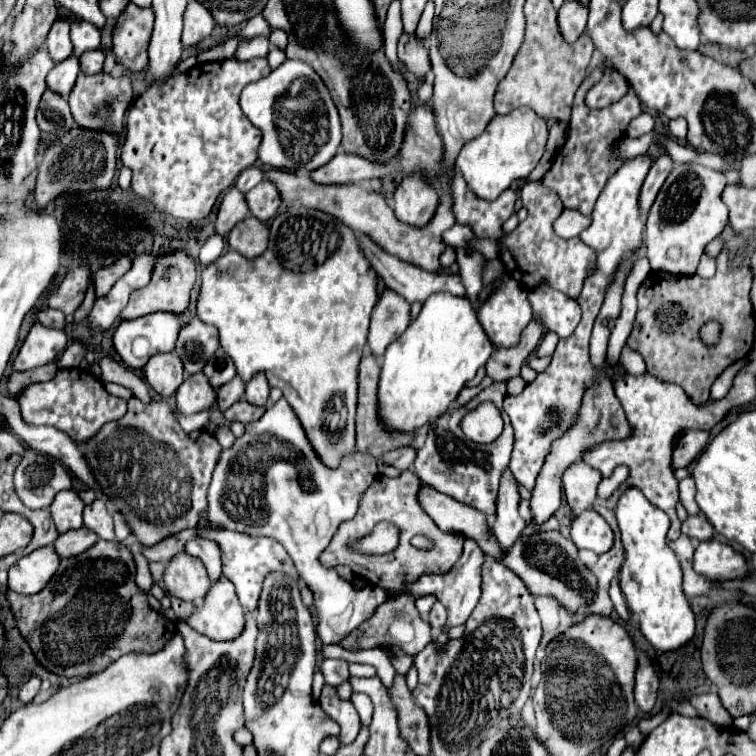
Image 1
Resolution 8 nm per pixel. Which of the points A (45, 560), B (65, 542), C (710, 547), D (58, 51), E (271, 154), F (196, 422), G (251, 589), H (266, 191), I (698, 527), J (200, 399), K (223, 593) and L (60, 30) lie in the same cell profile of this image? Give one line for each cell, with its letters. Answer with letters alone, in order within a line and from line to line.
A
B
C
D L
E
F
G
H
I
J
K

